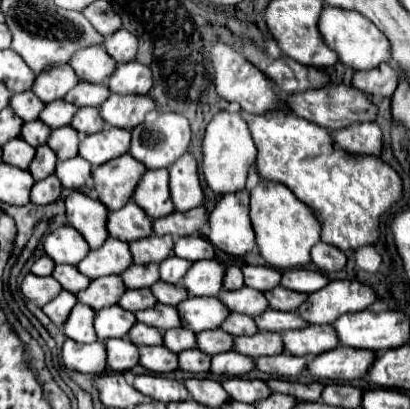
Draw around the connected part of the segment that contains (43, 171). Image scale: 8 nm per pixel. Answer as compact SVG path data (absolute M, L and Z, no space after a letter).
M41 144L35 148L35 158L33 164L29 166L29 172L35 178L35 182L39 182L55 172L55 164L57 164L57 156L53 158L53 150L47 144Z

